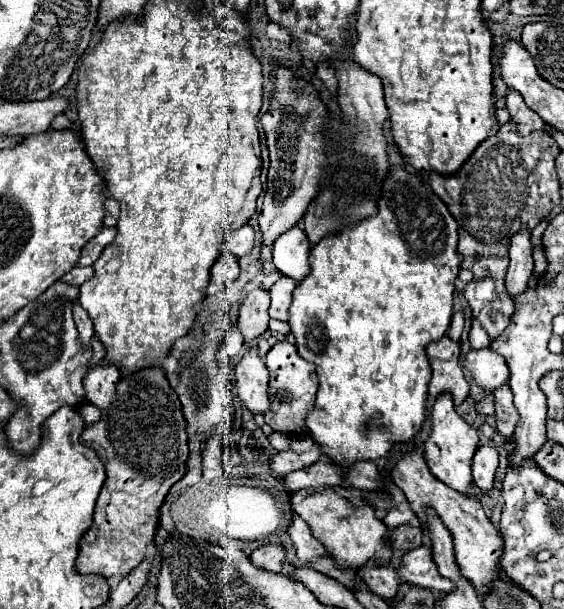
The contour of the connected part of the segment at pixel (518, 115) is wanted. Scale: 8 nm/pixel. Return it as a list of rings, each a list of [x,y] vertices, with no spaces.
[[[510,91],[510,93],[506,95],[506,109],[510,111],[512,119],[516,121],[520,135],[528,135],[528,133],[532,133],[532,131],[538,131],[538,129],[544,129],[544,127],[546,127],[546,123],[538,117],[538,113],[534,113],[534,111],[524,103],[524,99],[520,97],[518,91]]]

